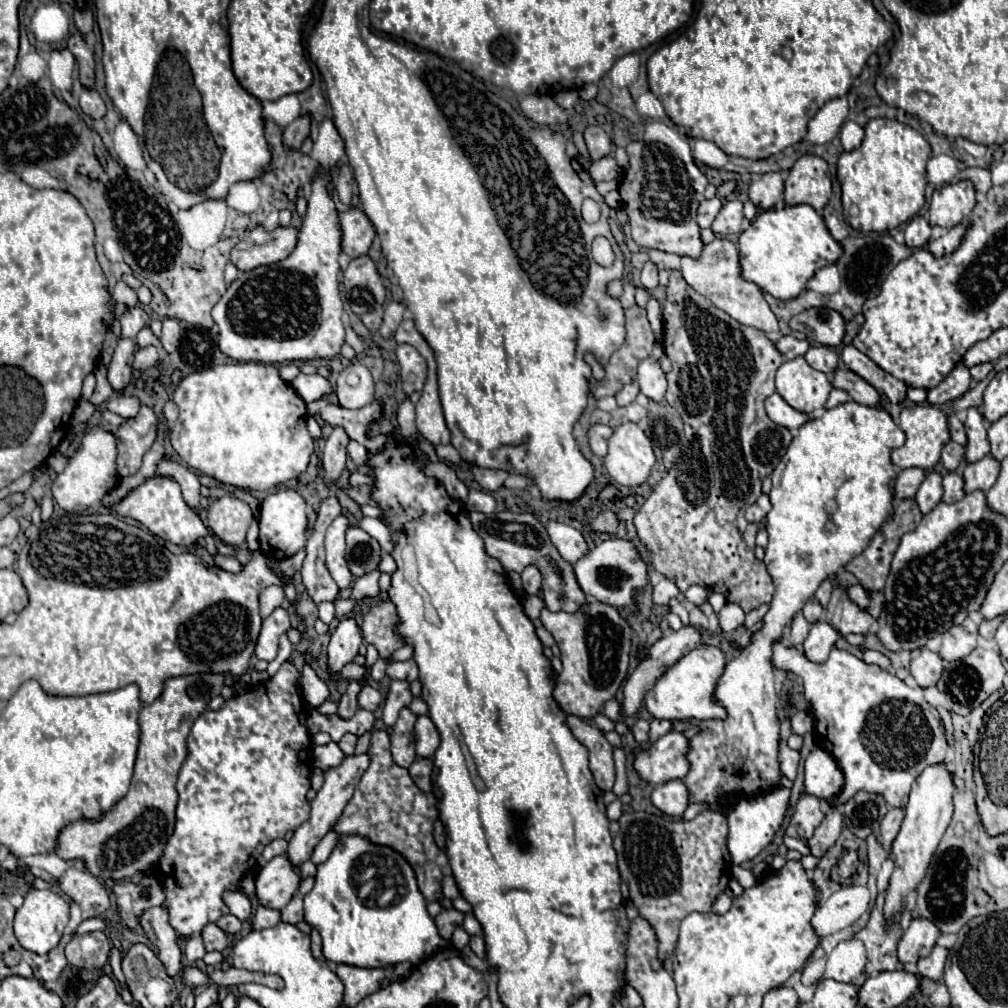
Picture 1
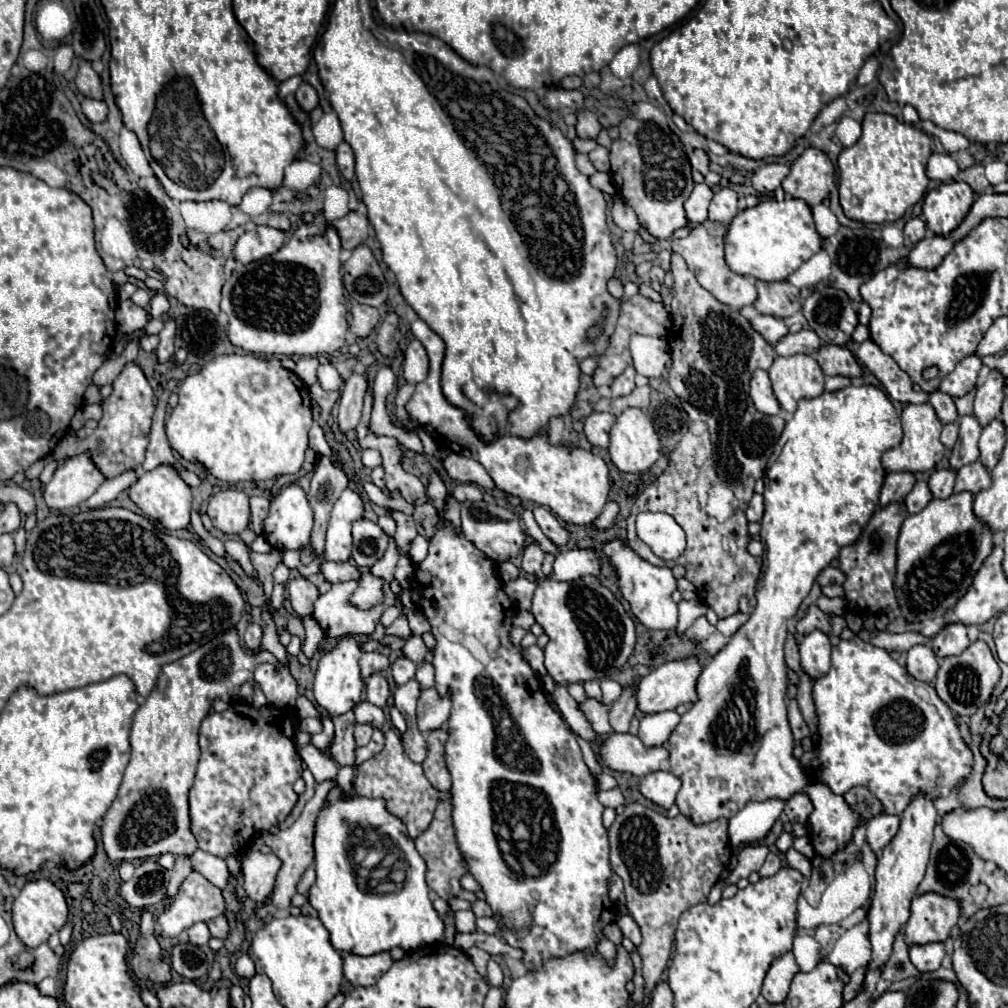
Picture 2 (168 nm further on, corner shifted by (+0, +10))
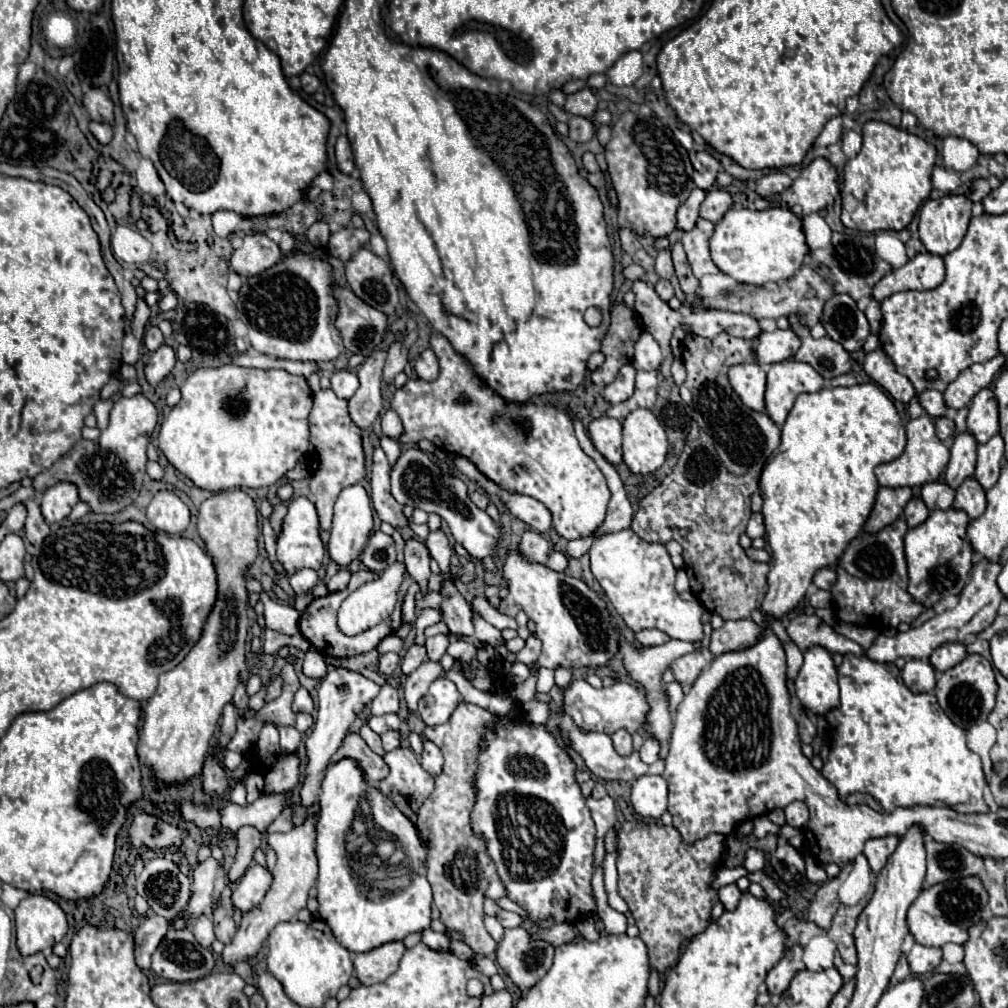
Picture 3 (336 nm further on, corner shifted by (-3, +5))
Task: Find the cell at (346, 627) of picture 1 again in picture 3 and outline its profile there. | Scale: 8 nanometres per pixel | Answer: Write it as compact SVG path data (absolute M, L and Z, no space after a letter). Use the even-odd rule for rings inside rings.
M333 668L327 672L327 676L321 680L319 686L319 710L317 710L317 720L313 724L311 734L305 740L305 750L307 750L307 766L305 766L305 774L303 774L303 784L299 790L299 802L301 806L309 808L317 802L319 790L321 790L321 782L323 782L323 774L329 768L331 756L337 752L337 748L341 746L351 722L355 720L355 716L363 710L363 706L367 702L371 702L377 694L379 694L381 686L367 680L363 674L347 670L347 668Z

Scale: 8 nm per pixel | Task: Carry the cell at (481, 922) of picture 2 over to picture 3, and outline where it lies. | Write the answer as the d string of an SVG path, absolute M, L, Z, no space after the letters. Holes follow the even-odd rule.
M513 928L513 930L505 930L505 938L499 942L497 962L511 976L513 984L521 992L527 992L531 986L535 986L535 982L539 982L539 978L543 978L543 974L547 974L553 962L553 954L555 954L553 944L531 936L525 928Z

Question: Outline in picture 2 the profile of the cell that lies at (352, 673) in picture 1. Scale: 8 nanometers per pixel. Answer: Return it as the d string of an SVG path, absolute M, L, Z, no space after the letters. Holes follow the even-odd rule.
M376 651L374 653L362 653L362 657L360 657L360 673L362 673L362 679L366 679L372 673L382 671L386 667L388 667L388 659L384 655L376 653Z

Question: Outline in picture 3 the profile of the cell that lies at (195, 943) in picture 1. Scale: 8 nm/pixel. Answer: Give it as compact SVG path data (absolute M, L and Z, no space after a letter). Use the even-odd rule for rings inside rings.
M199 916L195 922L193 922L193 934L197 938L197 942L203 946L203 948L209 948L215 940L215 934L213 934L213 922L209 916Z

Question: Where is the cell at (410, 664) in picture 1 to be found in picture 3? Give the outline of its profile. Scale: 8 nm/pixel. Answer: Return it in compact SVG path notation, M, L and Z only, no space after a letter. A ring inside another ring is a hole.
M439 634L439 636L427 638L427 642L425 642L425 646L427 646L427 656L429 656L431 660L439 660L439 658L445 654L449 642L451 642L449 634Z

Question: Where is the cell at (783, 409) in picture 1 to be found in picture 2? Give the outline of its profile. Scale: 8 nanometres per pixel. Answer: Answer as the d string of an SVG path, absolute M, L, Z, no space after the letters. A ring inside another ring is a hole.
M756 371L750 381L750 397L756 405L756 409L764 415L780 415L780 403L776 401L776 395L772 393L772 383L766 371Z

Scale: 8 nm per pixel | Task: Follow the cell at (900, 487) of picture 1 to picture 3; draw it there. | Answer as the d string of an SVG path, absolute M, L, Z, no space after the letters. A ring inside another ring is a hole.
M879 488L877 498L875 498L875 506L865 522L865 532L879 532L883 530L883 526L889 526L891 522L895 522L895 518L899 518L907 506L907 502L913 498L911 488Z

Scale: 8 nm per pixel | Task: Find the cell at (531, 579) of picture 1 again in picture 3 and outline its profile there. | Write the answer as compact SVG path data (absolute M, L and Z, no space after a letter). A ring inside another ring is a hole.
M525 530L521 536L521 544L519 544L519 552L529 560L529 562L539 562L543 564L547 560L549 554L549 542L537 534L535 530Z

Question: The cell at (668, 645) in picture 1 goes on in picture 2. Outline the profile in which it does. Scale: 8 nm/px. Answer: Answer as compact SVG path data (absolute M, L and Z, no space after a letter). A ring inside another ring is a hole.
M634 681L622 689L622 695L610 707L610 725L616 733L628 731L628 725L636 713L636 707L638 705L636 705L636 681Z

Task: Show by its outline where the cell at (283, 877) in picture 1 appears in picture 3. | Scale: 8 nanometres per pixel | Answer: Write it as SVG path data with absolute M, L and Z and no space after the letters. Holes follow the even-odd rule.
M259 864L247 868L247 872L233 884L233 906L241 912L253 910L265 896L271 886L271 872Z

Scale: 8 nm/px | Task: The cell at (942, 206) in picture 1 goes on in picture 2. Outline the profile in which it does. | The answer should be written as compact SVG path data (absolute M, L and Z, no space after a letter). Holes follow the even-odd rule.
M964 181L942 183L940 187L928 191L922 207L922 217L934 233L948 235L966 217L974 199L976 195L972 187Z

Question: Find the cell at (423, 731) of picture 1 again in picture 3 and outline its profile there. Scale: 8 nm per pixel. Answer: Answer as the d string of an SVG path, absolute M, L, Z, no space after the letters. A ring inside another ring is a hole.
M437 678L427 694L419 700L419 716L427 726L437 726L449 720L453 710L457 708L461 694L457 686L447 678Z

